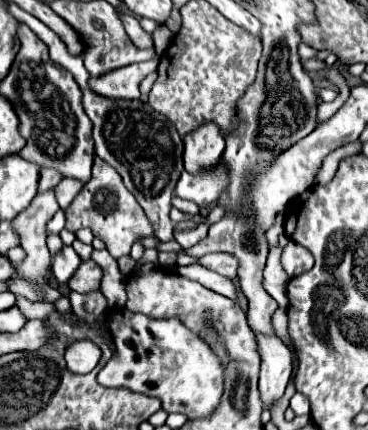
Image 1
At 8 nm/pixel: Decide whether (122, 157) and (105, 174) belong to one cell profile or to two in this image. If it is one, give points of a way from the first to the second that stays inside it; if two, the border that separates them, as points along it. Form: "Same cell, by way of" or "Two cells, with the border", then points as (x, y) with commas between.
Two cells, with the border (96, 156), (104, 159), (111, 167), (116, 169), (116, 172), (123, 178), (125, 187), (135, 196), (137, 203), (141, 205), (145, 212)

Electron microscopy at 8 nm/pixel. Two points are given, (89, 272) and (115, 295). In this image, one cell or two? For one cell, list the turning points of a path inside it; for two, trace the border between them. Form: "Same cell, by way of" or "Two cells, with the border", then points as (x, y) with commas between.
Two cells, with the border (90, 258), (95, 263), (97, 263), (97, 265), (99, 265), (99, 267), (101, 267), (101, 269), (103, 270), (103, 278), (101, 281), (100, 288)

